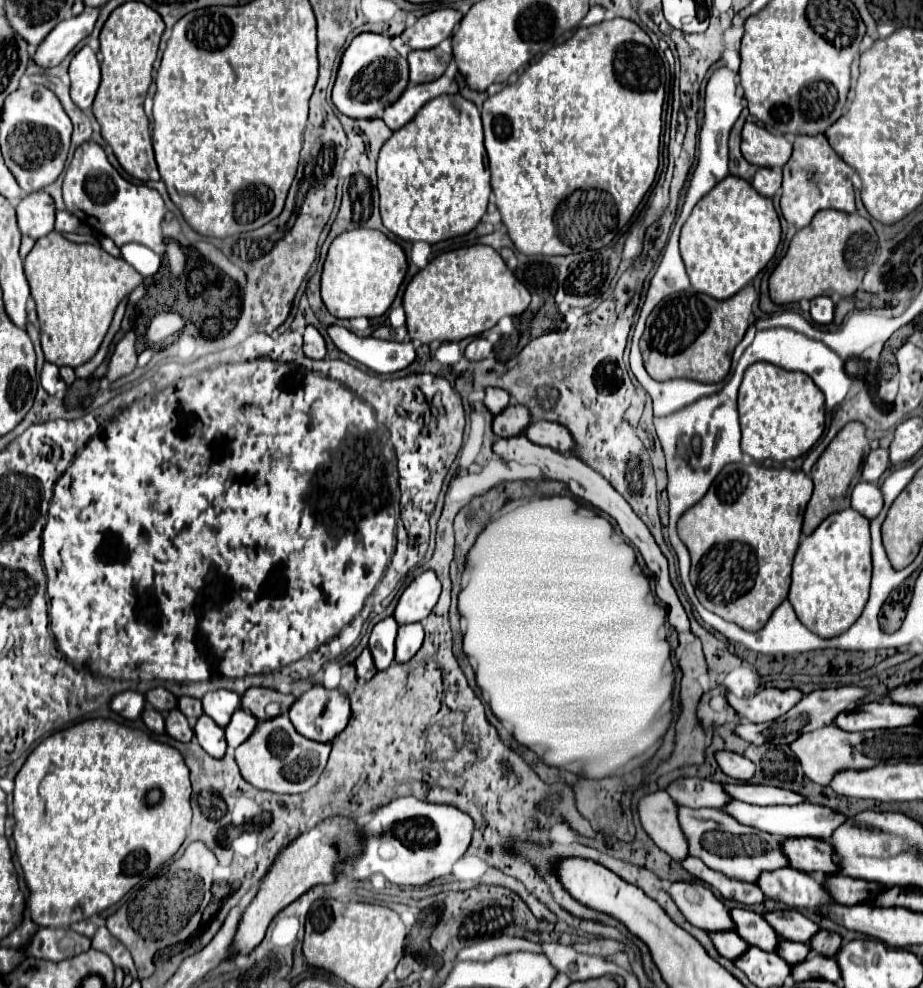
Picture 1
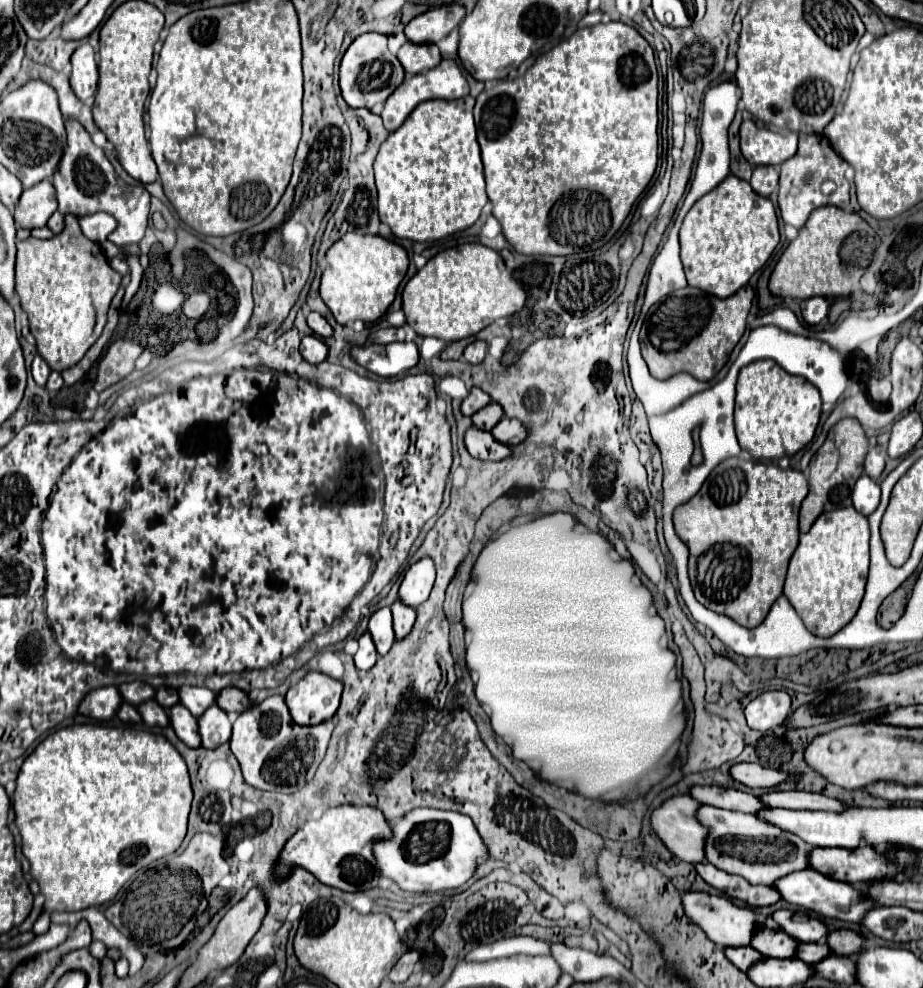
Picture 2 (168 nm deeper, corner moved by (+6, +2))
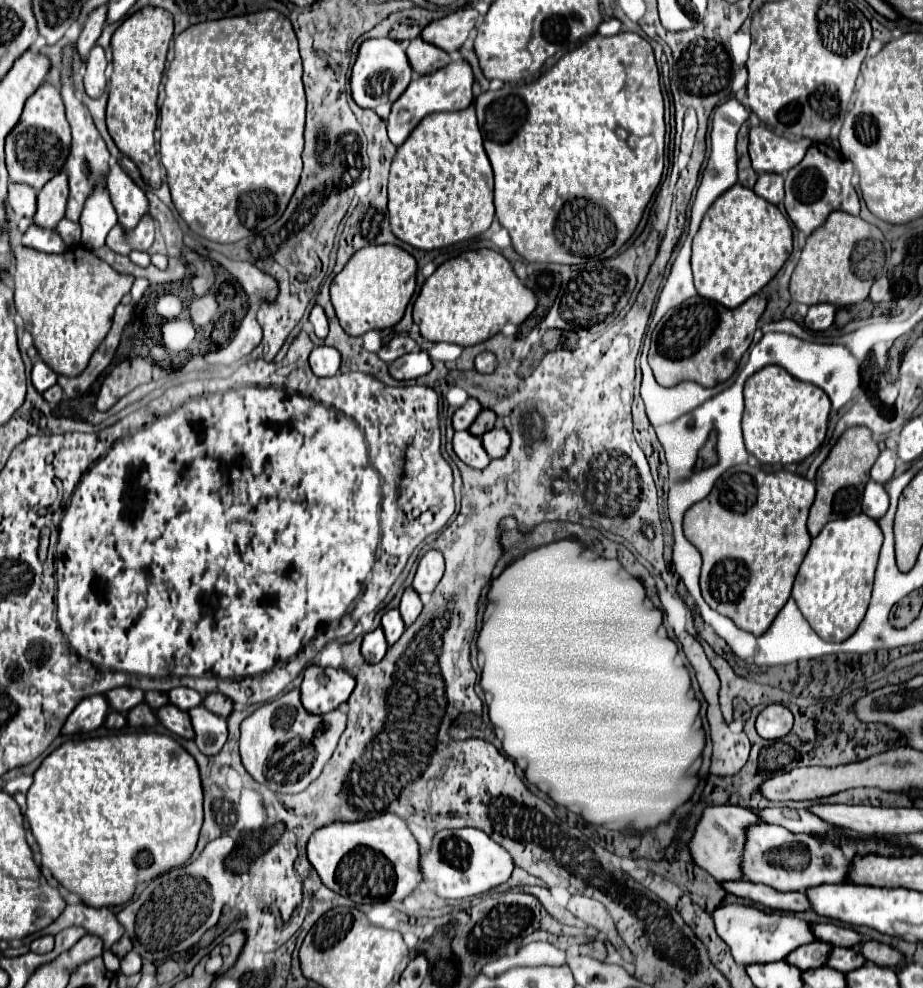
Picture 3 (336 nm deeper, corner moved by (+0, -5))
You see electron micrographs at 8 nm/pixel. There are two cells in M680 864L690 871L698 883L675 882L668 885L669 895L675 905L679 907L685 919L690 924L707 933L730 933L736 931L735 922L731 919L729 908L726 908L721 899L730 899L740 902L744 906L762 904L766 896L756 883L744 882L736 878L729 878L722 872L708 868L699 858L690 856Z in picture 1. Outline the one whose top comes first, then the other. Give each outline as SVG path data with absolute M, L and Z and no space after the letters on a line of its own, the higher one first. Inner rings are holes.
M690 856L680 864L685 870L690 871L699 882L702 882L722 899L740 902L744 906L762 904L766 896L756 883L744 882L736 878L729 878L722 872L708 868L699 858Z
M675 882L668 885L668 891L685 919L696 928L707 933L736 931L729 908L708 885L702 882Z

